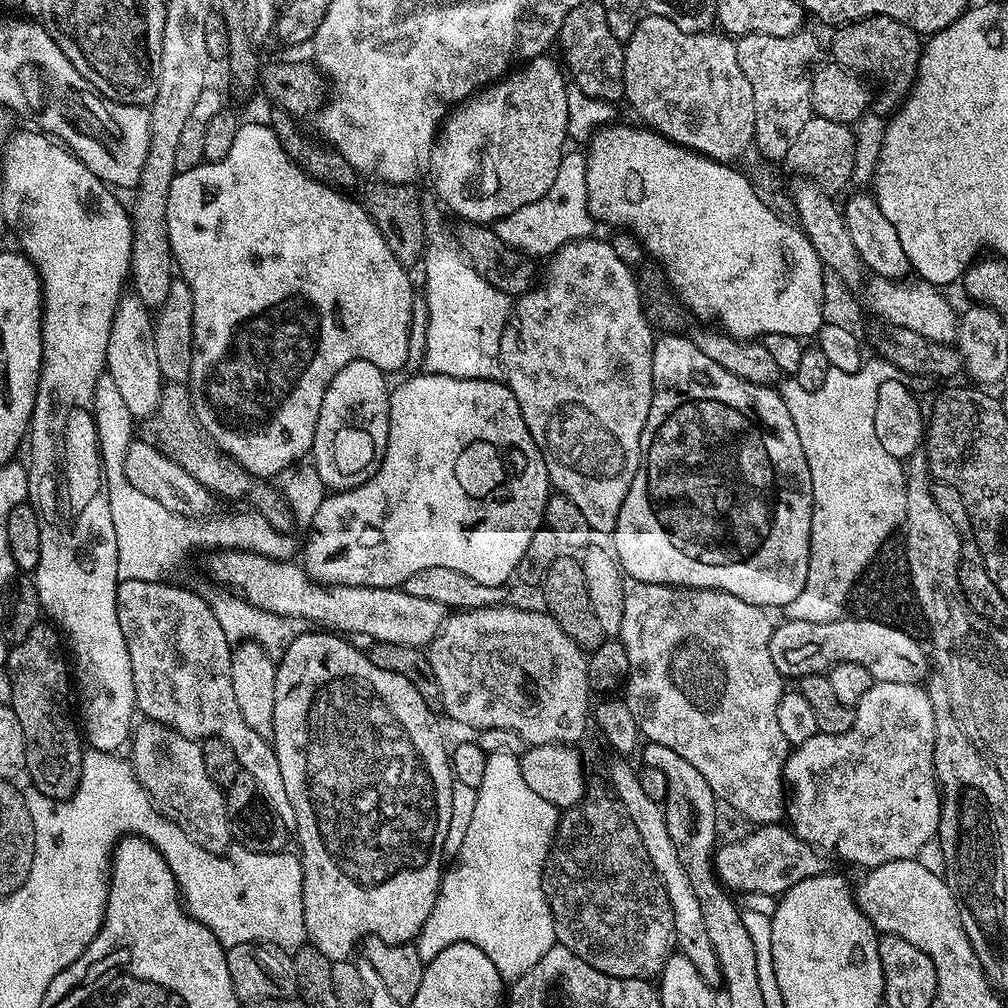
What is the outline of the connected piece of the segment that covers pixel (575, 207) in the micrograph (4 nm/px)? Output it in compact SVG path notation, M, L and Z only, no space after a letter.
M565 151L558 166L558 175L554 178L554 186L550 186L550 190L546 190L538 202L530 202L530 206L522 206L522 210L514 210L514 214L495 221L498 238L516 246L524 246L527 240L533 240L536 244L548 244L553 240L553 245L559 246L570 244L573 240L589 239L593 235L594 221L588 209L585 159L583 151Z

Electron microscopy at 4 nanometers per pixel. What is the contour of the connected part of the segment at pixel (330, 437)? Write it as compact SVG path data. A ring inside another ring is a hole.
M365 360L350 362L338 370L336 380L330 382L326 398L322 398L322 410L318 414L318 426L314 430L314 442L310 453L311 463L315 465L322 482L328 490L356 488L365 484L380 468L380 463L388 441L388 394L386 374L376 364Z

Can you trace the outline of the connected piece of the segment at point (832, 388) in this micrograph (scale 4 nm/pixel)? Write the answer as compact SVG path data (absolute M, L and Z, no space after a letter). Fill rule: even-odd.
M876 358L864 362L856 373L842 373L837 368L831 368L826 374L826 382L822 382L818 390L802 390L794 378L781 379L778 384L779 394L786 402L786 410L790 410L790 418L794 418L794 430L798 430L812 479L812 529L806 586L802 586L802 594L798 594L798 598L788 604L787 619L802 622L841 619L857 580L877 559L876 551L883 546L884 539L906 521L905 465L886 454L882 442L878 442L878 434L874 434L874 406L878 398L878 386L890 378L889 373L880 372L880 368L881 361Z

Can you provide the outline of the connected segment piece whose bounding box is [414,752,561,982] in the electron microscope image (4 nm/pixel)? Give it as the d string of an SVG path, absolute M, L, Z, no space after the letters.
M503 752L486 756L486 770L482 773L476 794L477 802L466 838L440 877L434 910L430 910L430 918L426 918L426 926L422 926L414 943L420 957L427 962L438 958L446 946L470 942L478 946L490 962L494 962L494 970L498 970L501 980L511 982L522 978L522 974L526 974L526 970L530 970L530 966L534 966L546 950L558 943L554 918L544 893L544 866L552 851L561 813L553 804L546 802L546 798L534 794L534 790L526 786L526 778L522 778L520 773L520 757L514 754Z

